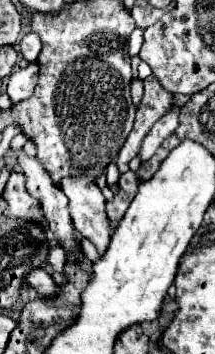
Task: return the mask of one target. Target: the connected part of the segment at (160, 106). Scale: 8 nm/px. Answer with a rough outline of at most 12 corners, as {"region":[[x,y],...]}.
{"region":[[155,76],[145,94],[125,140],[117,168],[129,170],[147,130],[175,106],[175,96]]}

